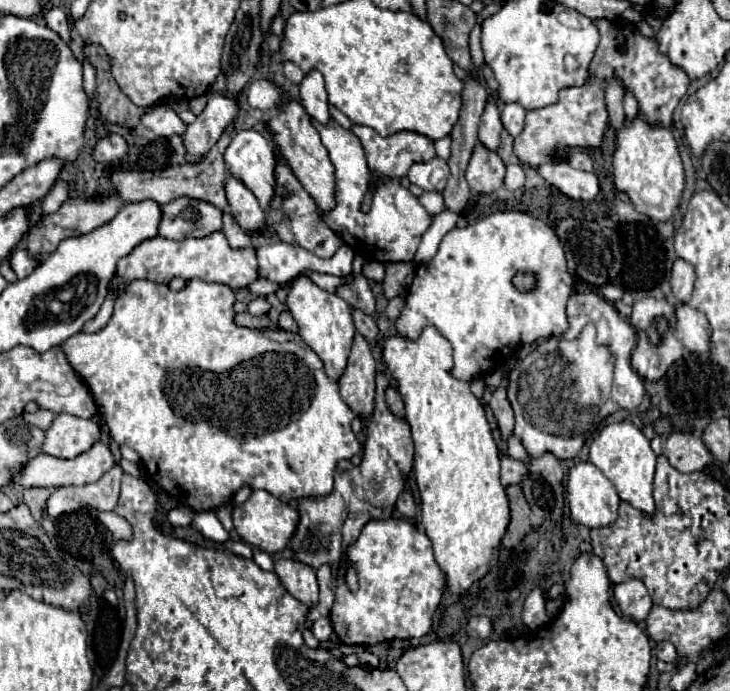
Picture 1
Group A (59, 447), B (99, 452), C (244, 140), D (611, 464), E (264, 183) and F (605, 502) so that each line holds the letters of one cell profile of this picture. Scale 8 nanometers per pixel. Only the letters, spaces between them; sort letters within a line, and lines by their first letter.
A
B
C E
D
F

